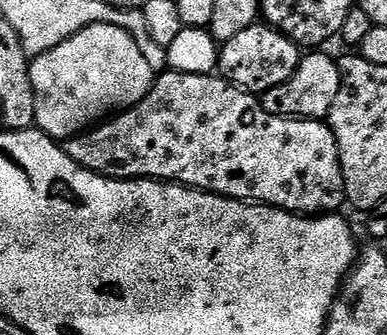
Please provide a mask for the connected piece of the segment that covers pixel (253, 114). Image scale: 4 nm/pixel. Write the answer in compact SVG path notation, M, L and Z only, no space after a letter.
M166 71L161 74L155 80L154 85L148 91L148 95L139 105L134 105L130 109L121 110L117 115L111 116L109 119L103 120L101 123L93 126L89 131L85 133L79 133L78 136L69 138L64 145L66 154L73 159L76 163L80 163L80 167L84 167L88 171L93 173L99 173L101 177L116 177L119 181L133 181L135 179L149 179L151 181L168 181L171 183L177 183L180 185L188 185L192 189L203 189L205 193L219 193L222 197L231 197L237 201L249 201L255 205L271 205L277 209L283 209L289 213L297 213L299 215L334 215L339 212L338 209L341 205L347 204L346 188L344 187L344 175L342 174L342 168L340 167L340 159L338 158L338 144L334 138L334 133L331 131L329 124L322 121L300 121L293 117L277 117L272 115L268 111L264 111L261 100L253 93L247 93L245 89L237 89L235 85L231 85L229 81L222 80L218 75L196 75L195 73L175 73L173 71Z

